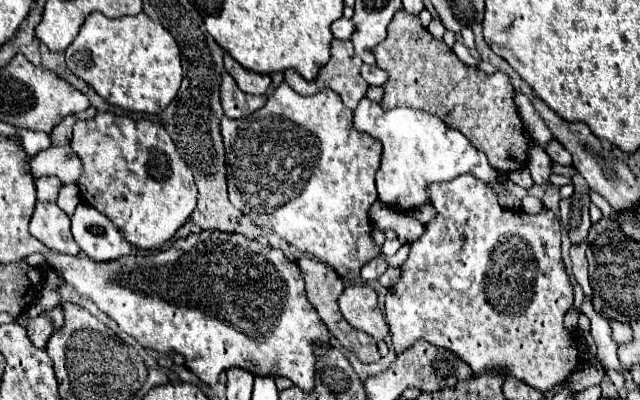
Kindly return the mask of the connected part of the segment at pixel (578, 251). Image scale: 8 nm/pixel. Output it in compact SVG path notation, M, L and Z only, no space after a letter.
M571 246L571 272L575 280L581 284L583 292L591 296L591 286L589 286L589 276L587 276L587 258L585 258L585 248L587 246Z

